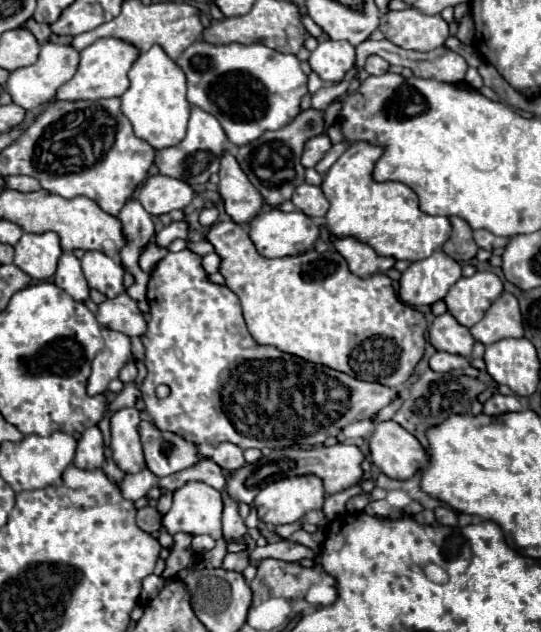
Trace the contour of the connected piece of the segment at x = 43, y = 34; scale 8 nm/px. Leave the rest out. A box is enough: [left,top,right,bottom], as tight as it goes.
[25,19,51,45]

